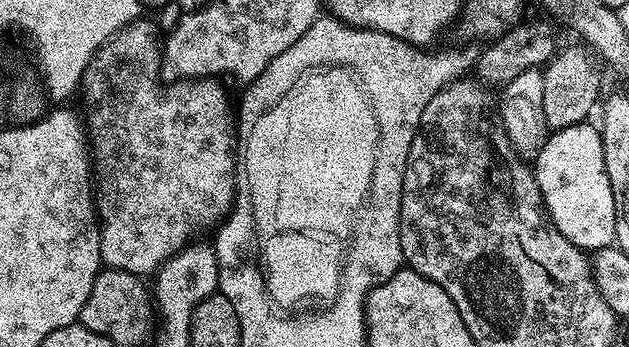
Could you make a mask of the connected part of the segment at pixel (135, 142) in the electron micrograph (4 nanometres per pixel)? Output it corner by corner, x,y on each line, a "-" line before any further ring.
138,19
133,22
133,24
128,25
126,29
121,29
116,36
112,37
106,45
100,49
95,56
91,59
91,63
87,67
87,71
83,75
81,84
79,86
80,96
85,96
85,113
83,112
84,120
87,122
87,140
91,146
91,164
93,166
93,175
95,178
95,204
97,206
97,215
101,222
101,259
102,262
110,269
122,269
128,273
136,273
138,275
148,275
156,274
157,270
161,268
162,263
167,259
171,259
180,249
185,248
185,246
190,242
191,237
189,235
192,233
193,228
196,225
205,225
208,221
213,221
212,223
217,223
222,220
228,214
232,203
233,195
235,192
235,109
234,106
229,106
229,97
225,94
224,89
220,86
222,85
218,80
215,79
189,79
184,83
169,83
173,85
164,85
161,82
161,77
163,78
163,53
159,48
159,37
157,41
157,29
152,25
151,22
145,21
146,19

